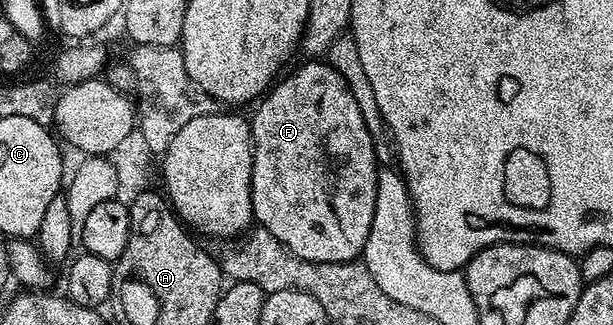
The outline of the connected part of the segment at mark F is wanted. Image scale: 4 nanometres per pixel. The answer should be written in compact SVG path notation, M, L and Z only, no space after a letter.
M305 61L302 67L297 67L285 80L274 82L270 86L267 94L256 104L257 112L251 115L251 130L253 132L253 172L251 173L251 201L253 202L253 218L260 226L266 227L267 230L275 236L277 240L283 244L291 253L295 253L295 257L303 257L303 261L315 261L316 263L351 263L354 262L362 254L364 246L367 243L367 237L371 230L371 221L375 212L376 197L376 179L379 164L377 162L376 151L373 148L371 133L367 131L367 125L364 124L363 116L359 111L359 106L355 103L355 98L351 95L351 89L348 88L347 81L334 69L328 61Z

